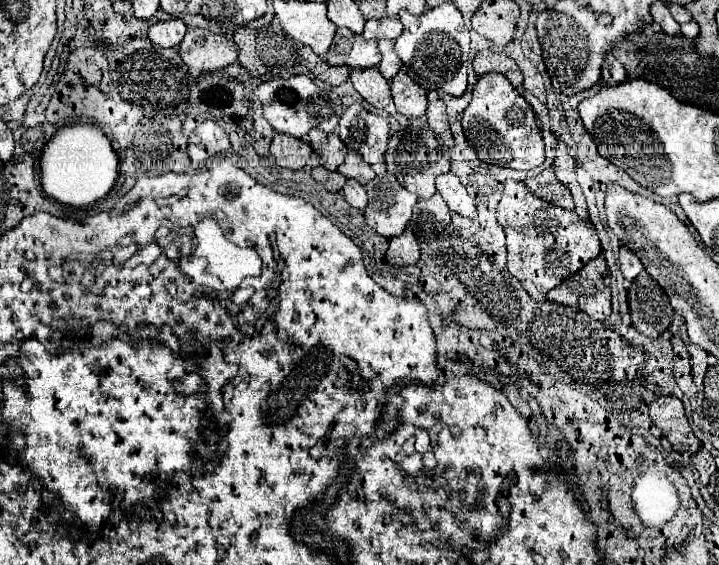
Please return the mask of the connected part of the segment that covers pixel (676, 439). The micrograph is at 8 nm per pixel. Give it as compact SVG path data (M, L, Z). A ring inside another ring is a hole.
M659 396L651 402L651 420L653 424L673 442L673 444L687 444L689 452L697 452L699 450L699 438L693 434L687 418L685 418L685 410L683 410L683 402L675 396Z

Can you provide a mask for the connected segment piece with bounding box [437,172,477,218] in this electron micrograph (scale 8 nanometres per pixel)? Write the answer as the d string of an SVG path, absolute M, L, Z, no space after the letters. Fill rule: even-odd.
M453 172L441 174L437 178L437 190L453 212L457 212L461 216L467 216L467 218L477 216L477 208L475 208L473 198L467 194L465 186L459 182L459 178Z

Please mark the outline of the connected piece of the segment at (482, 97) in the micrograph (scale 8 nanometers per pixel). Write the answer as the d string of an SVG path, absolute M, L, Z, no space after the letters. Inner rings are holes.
M487 74L477 80L473 88L473 100L465 108L461 122L463 122L465 138L475 148L479 160L495 166L499 166L499 160L497 162L493 160L499 158L499 146L515 146L515 142L519 142L519 132L535 132L535 140L537 142L541 140L539 136L541 130L537 126L533 108L521 94L517 94L515 86L505 76L499 74ZM505 140L509 140L509 144L505 144Z

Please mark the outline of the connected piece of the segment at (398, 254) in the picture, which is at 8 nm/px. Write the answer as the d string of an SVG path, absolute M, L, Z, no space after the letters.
M405 230L399 236L393 236L389 240L389 250L385 254L385 260L395 266L409 266L419 260L419 242L411 230Z

